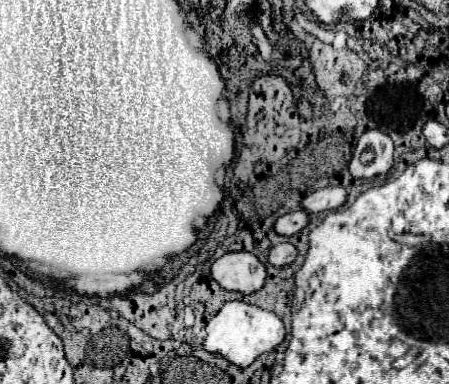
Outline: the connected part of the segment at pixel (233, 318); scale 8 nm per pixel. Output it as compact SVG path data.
M227 302L205 326L207 338L203 342L205 350L217 352L225 356L235 366L249 366L257 356L271 352L277 348L285 338L285 326L281 318L269 310L263 310L259 306L247 304L247 302Z

